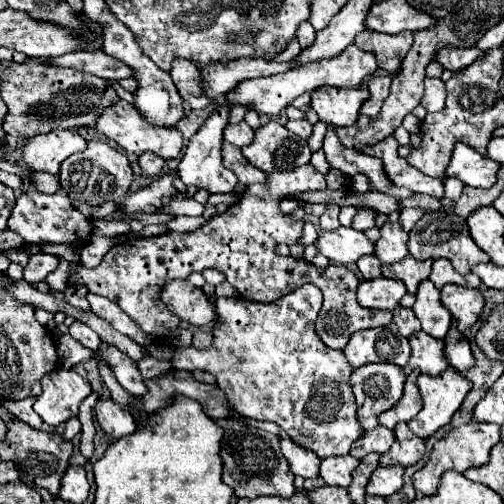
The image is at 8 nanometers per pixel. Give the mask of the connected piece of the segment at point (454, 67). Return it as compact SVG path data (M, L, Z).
M443 48L443 50L437 54L437 62L439 62L445 70L459 72L459 70L467 68L469 64L473 64L475 60L479 60L481 56L483 56L483 52L481 52L479 48L455 48L455 50Z

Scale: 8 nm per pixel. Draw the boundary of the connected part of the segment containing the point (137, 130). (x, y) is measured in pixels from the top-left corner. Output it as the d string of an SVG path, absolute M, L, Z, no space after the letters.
M119 100L109 110L103 110L101 118L95 124L95 130L101 132L103 136L115 140L125 152L137 154L137 156L143 152L153 152L153 154L161 156L163 160L171 160L171 158L179 156L181 146L183 146L183 136L175 126L169 126L169 128L167 126L151 126L145 120L145 116L137 108L129 106L125 100Z

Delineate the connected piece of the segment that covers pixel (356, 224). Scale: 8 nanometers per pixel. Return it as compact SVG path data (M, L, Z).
M359 206L359 208L357 208L357 214L355 214L355 218L353 218L353 228L365 232L365 230L369 230L369 228L375 226L375 218L377 218L377 212L375 212L373 208L369 208L369 206Z

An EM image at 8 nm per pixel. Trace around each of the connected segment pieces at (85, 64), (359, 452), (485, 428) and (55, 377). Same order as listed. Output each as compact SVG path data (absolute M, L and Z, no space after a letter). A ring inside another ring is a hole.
M77 50L77 52L69 52L63 54L61 58L49 58L49 62L53 62L53 66L69 66L69 68L77 68L77 70L85 70L89 74L107 78L107 80L123 80L123 78L133 78L135 72L121 60L107 56L103 50Z
M377 426L375 430L369 430L363 434L363 438L359 438L353 446L351 446L351 456L353 458L363 458L367 456L369 452L377 452L377 454L383 454L387 452L395 442L395 434L393 430L385 428L385 426Z
M469 422L469 424L463 424L459 428L453 428L447 432L445 438L441 438L435 446L433 446L433 452L427 460L427 464L415 472L413 476L413 486L417 492L421 492L423 496L429 496L429 494L435 494L439 482L441 482L441 476L443 472L447 470L455 470L455 472L465 472L467 468L473 468L473 466L483 466L485 462L489 462L489 450L499 442L499 426L497 424L485 424L485 422Z
M55 370L43 380L43 394L35 400L35 412L49 426L61 426L79 414L81 402L93 392L91 384L73 370Z

